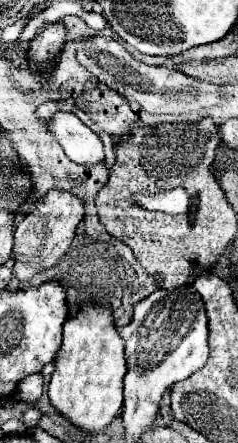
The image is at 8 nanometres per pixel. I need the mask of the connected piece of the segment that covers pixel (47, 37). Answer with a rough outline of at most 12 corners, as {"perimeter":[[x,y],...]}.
{"perimeter":[[48,24],[30,42],[30,64],[50,64],[64,46],[64,26]]}

